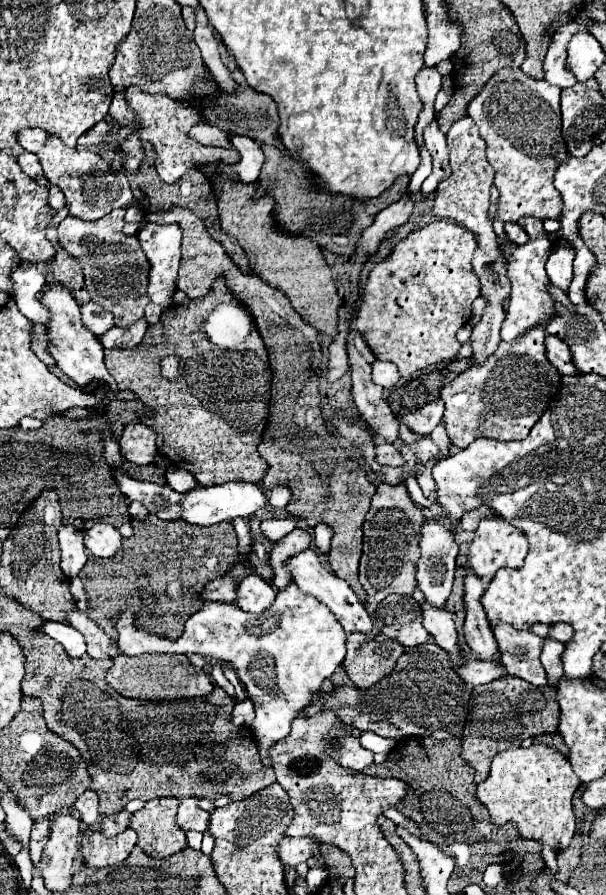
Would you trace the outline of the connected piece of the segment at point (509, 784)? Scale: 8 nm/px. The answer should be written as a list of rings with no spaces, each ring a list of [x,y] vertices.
[[[532,745],[530,749],[518,747],[510,751],[502,751],[492,759],[490,775],[484,783],[478,785],[476,797],[488,807],[494,823],[504,825],[506,821],[514,821],[520,829],[520,835],[526,839],[540,839],[548,843],[554,851],[560,851],[570,845],[572,835],[576,833],[576,817],[572,813],[572,795],[576,793],[580,779],[574,775],[566,757],[546,745]]]

